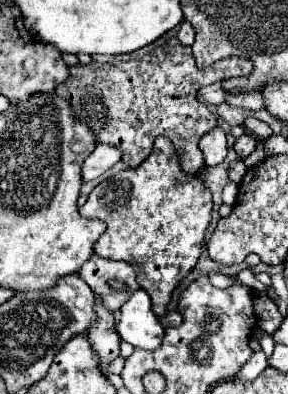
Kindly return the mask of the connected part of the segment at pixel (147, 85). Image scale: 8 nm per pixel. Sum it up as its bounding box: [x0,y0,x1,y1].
[56,38,252,174]

